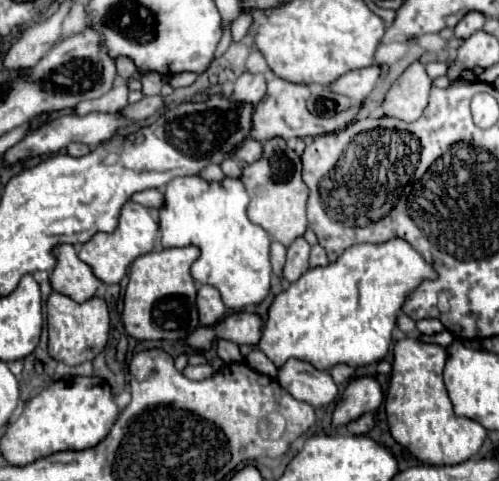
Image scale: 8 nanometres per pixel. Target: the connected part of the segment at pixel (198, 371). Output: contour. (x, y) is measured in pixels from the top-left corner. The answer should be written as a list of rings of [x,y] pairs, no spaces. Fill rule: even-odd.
[[[187,364],[185,370],[183,370],[183,374],[185,374],[187,378],[191,378],[191,380],[203,380],[203,378],[213,376],[215,370],[213,370],[209,364],[201,364],[201,366],[191,366],[191,364]]]

